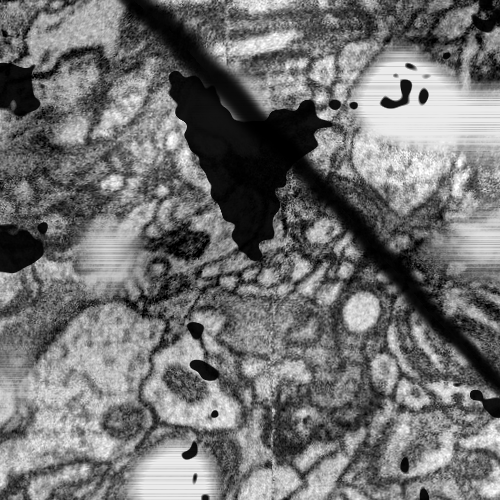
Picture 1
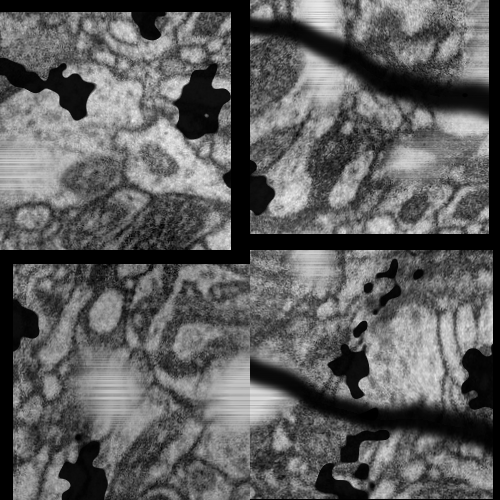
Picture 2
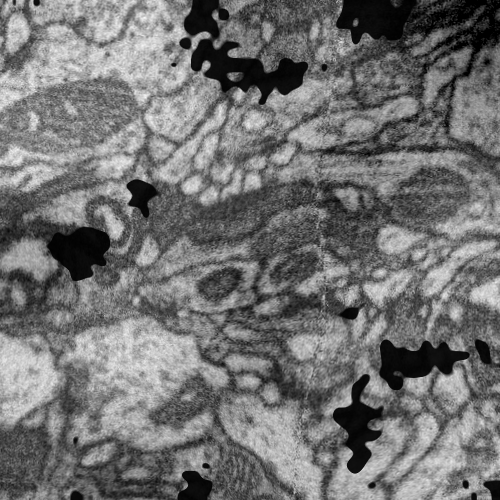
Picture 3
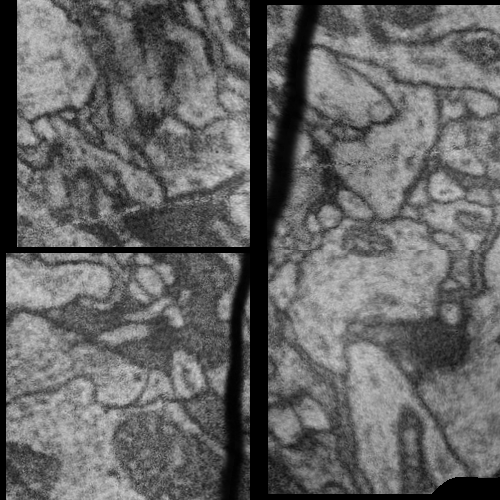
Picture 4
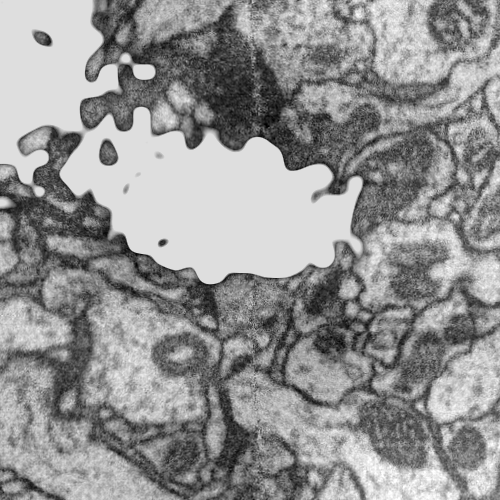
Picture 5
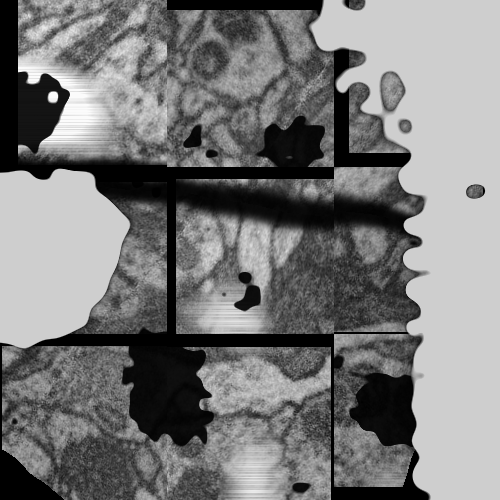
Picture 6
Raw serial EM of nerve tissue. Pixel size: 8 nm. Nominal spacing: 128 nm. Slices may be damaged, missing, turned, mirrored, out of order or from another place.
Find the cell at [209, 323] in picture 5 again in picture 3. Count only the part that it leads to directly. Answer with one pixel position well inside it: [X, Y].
[244, 381]

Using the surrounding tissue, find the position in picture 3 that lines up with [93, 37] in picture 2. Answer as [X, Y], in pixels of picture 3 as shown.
[147, 295]

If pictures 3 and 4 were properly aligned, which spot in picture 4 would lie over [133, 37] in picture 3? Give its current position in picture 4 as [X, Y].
[66, 434]

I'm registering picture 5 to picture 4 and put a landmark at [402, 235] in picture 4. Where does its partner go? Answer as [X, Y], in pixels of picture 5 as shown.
[170, 395]

